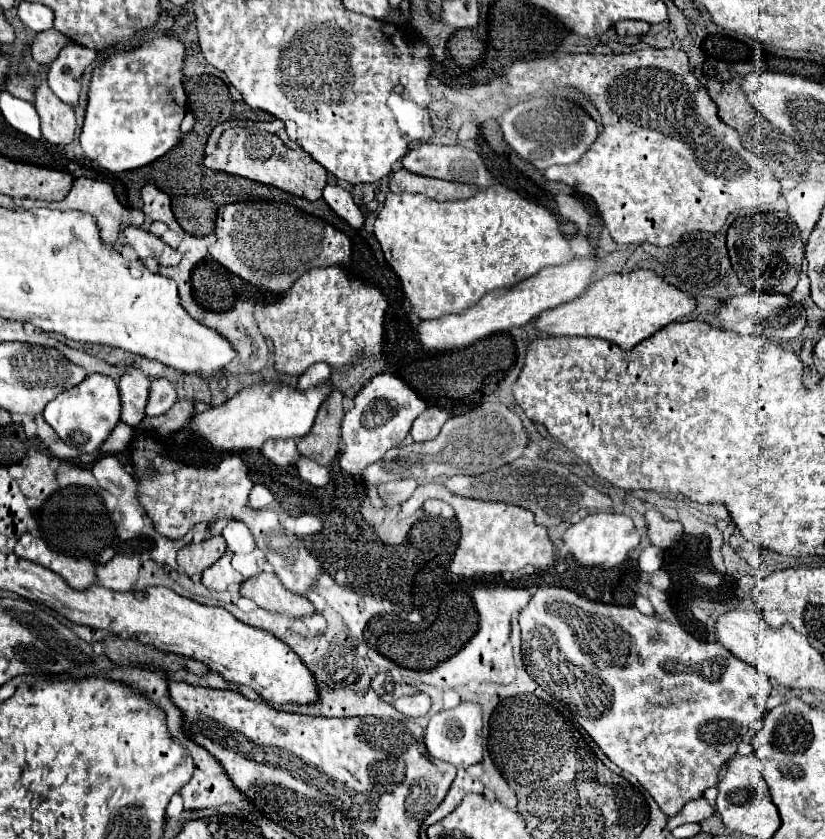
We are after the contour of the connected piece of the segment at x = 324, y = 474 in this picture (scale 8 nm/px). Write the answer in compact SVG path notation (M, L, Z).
M301 457L297 461L297 471L299 471L299 477L307 483L311 483L313 487L325 487L329 483L329 469L311 461L311 459L305 459Z

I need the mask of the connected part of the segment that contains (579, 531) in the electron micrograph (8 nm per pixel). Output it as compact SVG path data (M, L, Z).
M593 513L587 515L585 519L581 519L579 523L571 525L565 535L565 545L569 547L571 555L585 567L603 567L603 569L611 569L615 565L621 565L627 555L639 545L639 533L633 525L633 521L627 515L619 515L619 513Z

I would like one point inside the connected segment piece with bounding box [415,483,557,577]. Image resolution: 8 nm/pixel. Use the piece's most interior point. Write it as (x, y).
(495, 537)

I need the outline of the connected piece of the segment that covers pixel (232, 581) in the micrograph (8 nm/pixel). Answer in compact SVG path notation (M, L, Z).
M223 555L217 563L213 563L209 569L203 571L201 581L209 589L225 591L225 589L229 589L233 585L239 585L243 581L243 577L231 567L231 555Z

